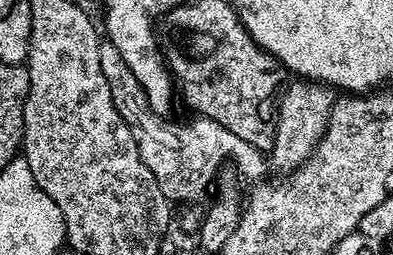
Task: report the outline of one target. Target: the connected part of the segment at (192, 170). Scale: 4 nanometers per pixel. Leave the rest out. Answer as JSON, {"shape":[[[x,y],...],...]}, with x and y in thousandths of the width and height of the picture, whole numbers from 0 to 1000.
{"shape":[[[262,161],[252,173],[257,208],[257,271],[282,337],[282,384],[293,392],[298,443],[328,490],[338,522],[338,553],[354,573],[354,612],[389,678],[410,757],[448,800],[476,796],[483,780],[506,780],[529,761],[555,682],[570,651],[585,643],[621,706],[659,710],[684,671],[684,639],[672,596],[656,592],[634,553],[613,553],[613,537],[583,522],[573,490],[552,490],[552,475],[532,475],[514,459],[486,459],[478,482],[443,482],[443,463],[394,451],[379,412],[379,380],[369,380],[369,349],[349,302],[338,302],[328,255],[285,169]]]}

